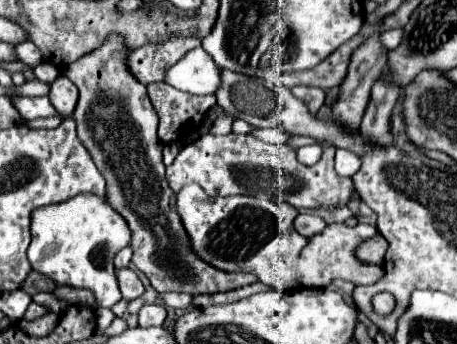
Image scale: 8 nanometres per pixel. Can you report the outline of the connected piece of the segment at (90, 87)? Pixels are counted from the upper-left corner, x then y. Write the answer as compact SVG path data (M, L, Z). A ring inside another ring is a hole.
M110 33L108 39L94 49L92 53L80 57L78 61L70 63L66 67L66 77L74 81L74 85L80 91L80 99L74 111L74 121L78 125L78 139L82 145L90 151L96 167L100 169L102 177L106 179L106 199L108 203L126 219L132 231L132 263L146 273L152 287L158 293L168 291L180 291L190 295L202 295L202 293L220 293L220 291L232 291L250 283L256 283L258 277L252 273L228 273L220 271L216 267L210 267L206 261L202 261L190 245L190 237L182 225L182 219L176 211L176 193L166 183L166 167L162 163L162 141L156 135L158 127L158 115L148 99L146 85L142 85L130 71L128 71L128 57L130 49L122 35Z

